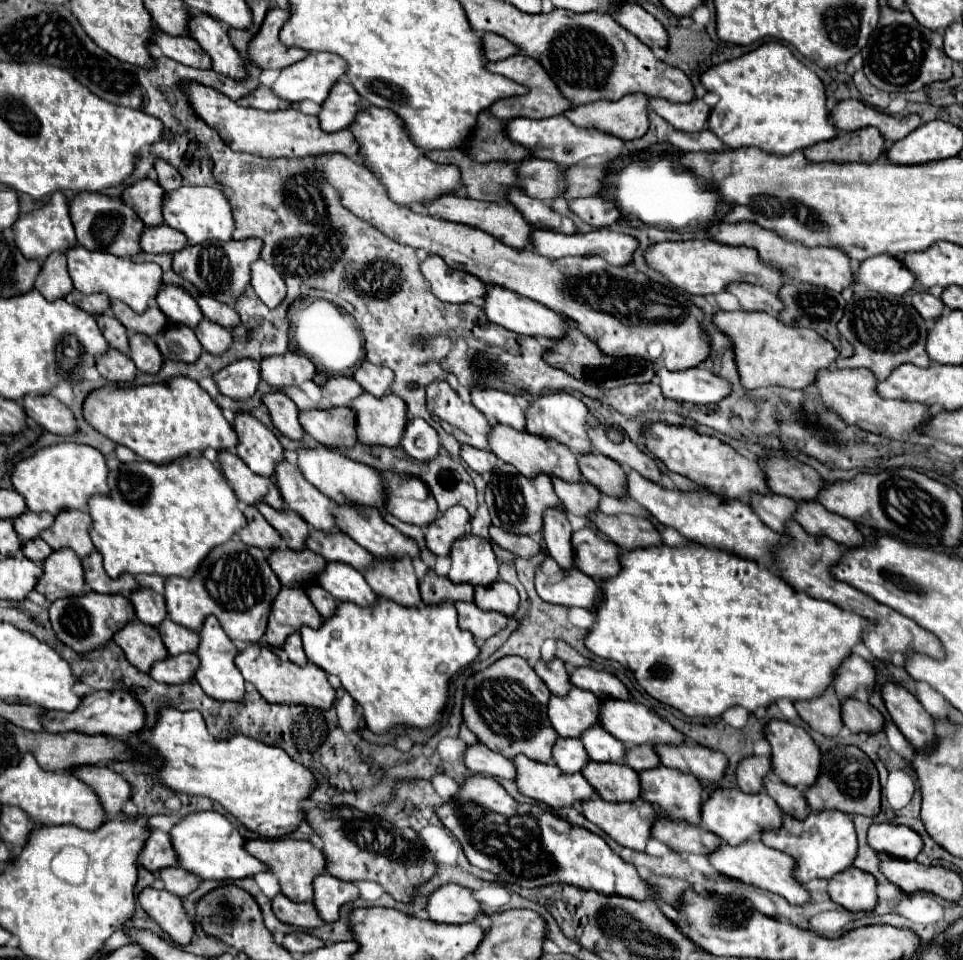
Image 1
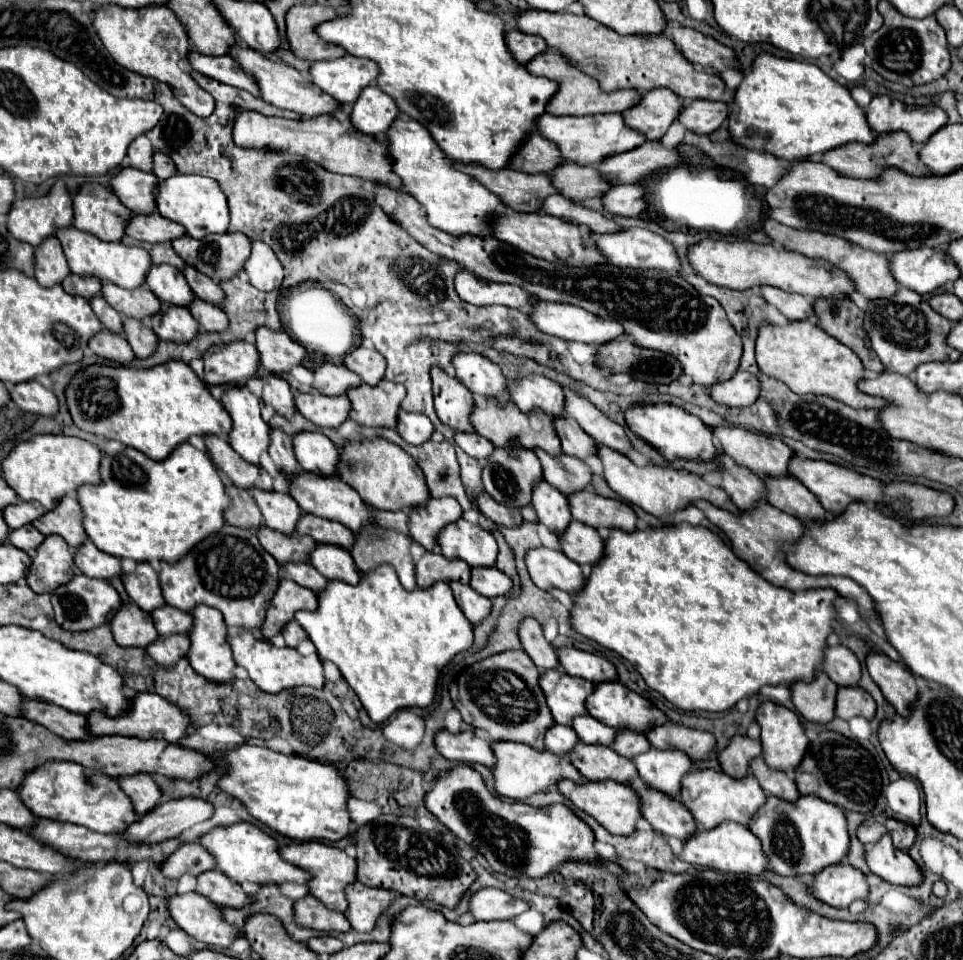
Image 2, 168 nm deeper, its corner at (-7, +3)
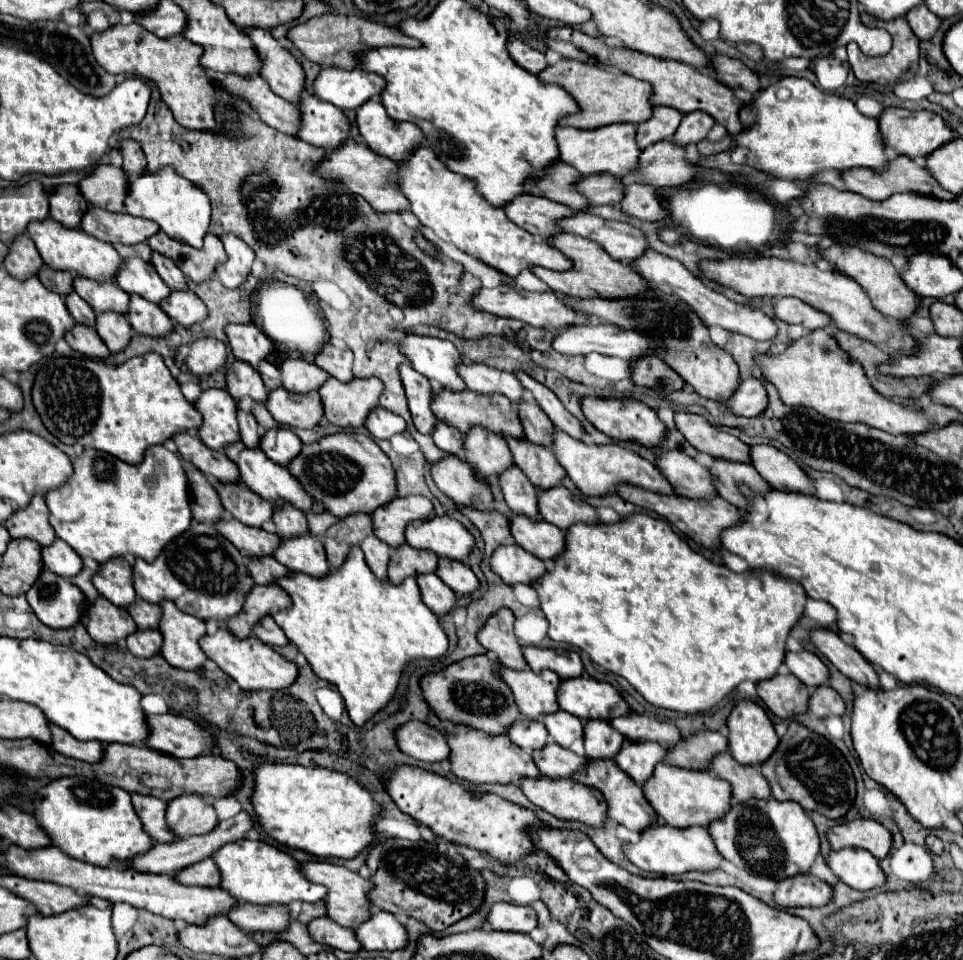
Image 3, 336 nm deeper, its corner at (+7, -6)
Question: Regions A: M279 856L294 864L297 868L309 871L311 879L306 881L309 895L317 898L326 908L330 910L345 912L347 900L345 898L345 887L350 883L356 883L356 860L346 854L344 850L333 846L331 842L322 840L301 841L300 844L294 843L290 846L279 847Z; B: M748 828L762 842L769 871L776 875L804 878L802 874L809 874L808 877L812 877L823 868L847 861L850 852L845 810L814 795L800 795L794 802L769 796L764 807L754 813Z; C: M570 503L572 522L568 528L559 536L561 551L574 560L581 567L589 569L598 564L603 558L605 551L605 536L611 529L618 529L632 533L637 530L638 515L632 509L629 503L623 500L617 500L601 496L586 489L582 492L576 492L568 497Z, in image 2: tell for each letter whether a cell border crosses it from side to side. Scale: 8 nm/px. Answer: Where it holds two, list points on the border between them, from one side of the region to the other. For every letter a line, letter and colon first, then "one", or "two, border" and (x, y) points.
A: one
B: one
C: two, border (573, 520), (577, 519), (586, 523), (604, 534)

